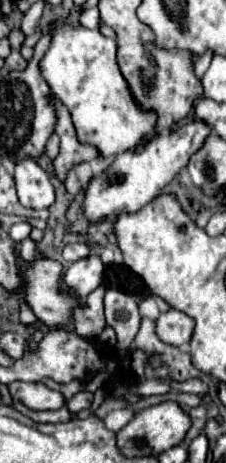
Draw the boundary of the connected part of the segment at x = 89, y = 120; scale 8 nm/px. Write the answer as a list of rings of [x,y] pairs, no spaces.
[[[60,19],[50,49],[40,61],[42,77],[72,115],[78,141],[82,141],[82,145],[94,145],[100,157],[106,159],[134,149],[144,137],[154,133],[158,121],[152,109],[142,109],[142,105],[134,101],[130,85],[126,85],[118,69],[114,45],[116,41],[106,39],[100,31],[70,27]]]

